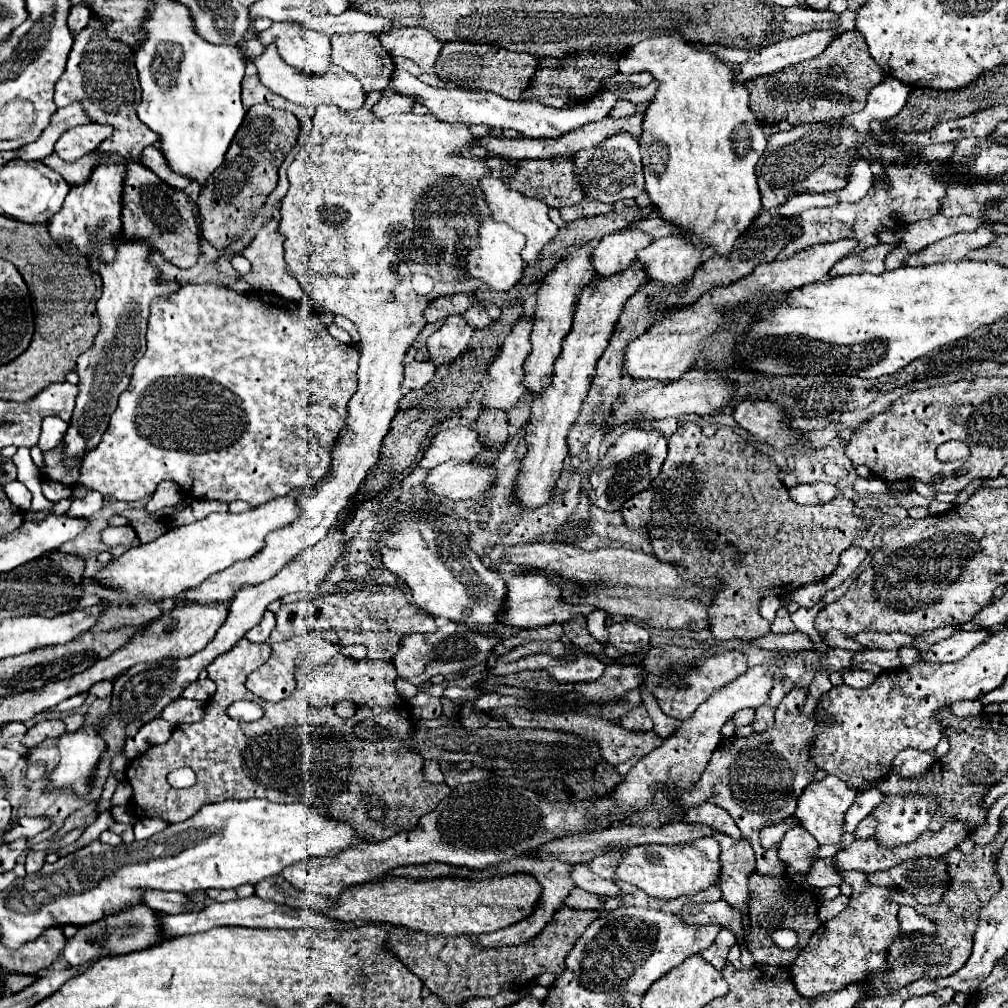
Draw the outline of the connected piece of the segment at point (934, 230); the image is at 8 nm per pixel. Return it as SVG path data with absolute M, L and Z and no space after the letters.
M932 217L928 221L918 221L906 227L902 241L886 255L884 265L888 271L894 271L898 267L904 265L904 259L908 255L914 255L918 251L922 251L926 245L936 243L944 237L950 237L952 233L960 233L960 231L972 231L976 229L980 223L984 223L984 217Z

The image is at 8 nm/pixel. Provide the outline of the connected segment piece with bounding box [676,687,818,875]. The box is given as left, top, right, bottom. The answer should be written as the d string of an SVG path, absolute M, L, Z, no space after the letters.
M794 687L778 705L772 729L764 733L752 733L748 737L726 739L708 761L708 767L702 773L700 781L694 785L694 789L690 793L676 795L682 809L704 801L716 803L726 809L740 827L742 837L750 839L756 853L756 871L764 875L782 875L784 865L776 855L778 847L768 851L762 849L758 833L762 825L776 823L788 815L794 815L796 801L806 789L806 785L812 781L812 775L816 771L816 767L810 763L808 747L816 735L818 719L816 715L804 717L800 713L804 701L806 689Z

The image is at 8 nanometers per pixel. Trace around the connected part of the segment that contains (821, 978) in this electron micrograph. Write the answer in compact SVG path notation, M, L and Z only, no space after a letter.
M844 871L842 877L852 887L848 907L834 919L822 923L790 965L792 981L804 995L840 991L852 983L862 981L866 973L878 973L886 969L888 945L898 935L902 935L896 921L900 905L888 899L888 893L894 891L894 887L876 887L862 871Z

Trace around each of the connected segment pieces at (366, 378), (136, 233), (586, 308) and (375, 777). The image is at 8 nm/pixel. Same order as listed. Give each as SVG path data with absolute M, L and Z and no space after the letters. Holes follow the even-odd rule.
M373 91L364 107L352 113L342 113L336 105L316 107L306 145L288 167L290 189L280 207L282 221L278 225L278 233L284 235L286 269L296 277L312 301L320 303L330 313L348 317L356 325L362 343L358 391L348 403L346 431L340 435L340 445L332 451L330 475L300 497L300 517L294 525L270 533L266 549L248 561L238 561L236 565L208 577L202 585L176 595L172 599L174 605L230 603L242 587L258 585L274 577L282 565L296 557L296 553L316 545L330 533L338 521L338 513L358 491L358 485L366 479L368 471L378 463L382 439L388 433L390 421L402 399L402 359L406 349L414 345L418 333L426 325L424 309L438 297L484 287L478 279L466 277L466 253L474 249L478 241L478 225L490 217L490 207L480 181L488 175L506 181L518 173L518 163L514 159L504 161L504 157L488 153L488 149L478 143L464 123L444 123L436 121L432 115L414 113L376 119L370 109L381 97L382 91Z
M142 163L128 165L128 181L124 181L124 185L124 237L128 237L128 241L146 241L152 251L180 269L194 267L202 251L198 235L200 225L192 197L186 191L172 189Z
M632 263L624 273L594 279L580 295L572 329L562 343L560 357L554 363L552 387L548 387L548 391L540 393L532 401L532 415L526 425L526 437L524 437L528 443L528 451L522 459L522 465L520 465L520 471L516 477L516 491L514 491L514 499L522 507L536 509L536 507L542 507L550 501L554 485L556 485L560 471L562 471L562 463L568 455L566 435L568 435L570 425L578 417L582 401L586 399L586 393L588 393L592 377L594 377L596 361L602 357L604 349L608 347L608 339L614 331L614 325L622 313L624 303L634 295L634 291L642 283L646 283L644 269L640 269L640 265Z
M240 639L228 653L222 653L220 657L214 659L206 667L208 677L216 683L216 693L206 705L206 715L204 721L192 723L192 725L178 725L164 745L156 745L144 753L144 757L138 757L128 765L126 769L126 779L132 785L132 801L130 809L134 807L138 817L152 817L152 819L162 819L166 823L178 823L188 817L192 817L202 805L206 803L218 803L226 799L254 799L254 797L264 797L274 803L304 803L308 807L314 807L320 815L332 817L334 821L344 821L352 825L356 835L362 841L368 843L380 843L384 839L394 837L400 831L410 831L418 825L420 817L434 811L438 803L450 793L450 787L446 783L442 785L432 785L424 779L422 773L422 757L404 749L402 743L392 741L392 737L404 737L408 729L412 729L412 719L410 719L410 707L404 701L404 697L396 695L396 671L392 669L390 661L378 661L364 657L360 661L356 659L346 659L344 655L332 657L328 661L328 671L326 679L320 675L312 675L312 695L310 693L292 693L288 699L280 703L268 703L254 693L250 693L244 687L246 675L252 673L260 665L267 661L271 654L269 644L250 643L248 639ZM340 699L350 699L354 701L356 713L350 719L338 717L334 713L334 703ZM234 701L254 701L262 705L264 715L258 721L244 723L228 717L226 709ZM376 729L384 729L384 735L374 735ZM180 767L190 767L196 773L196 785L188 789L174 789L168 785L166 777L170 771L180 769ZM362 793L376 793L382 797L386 805L386 817L380 821L372 821L366 815L366 807L360 799Z

